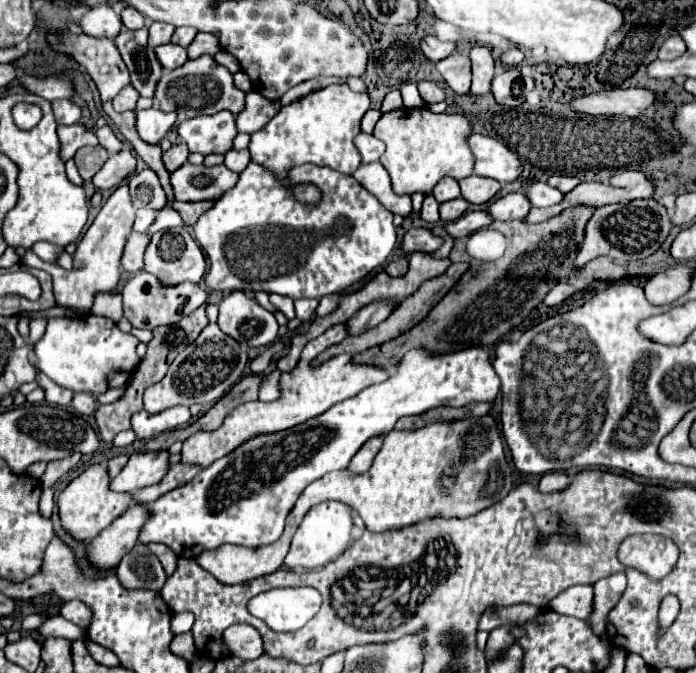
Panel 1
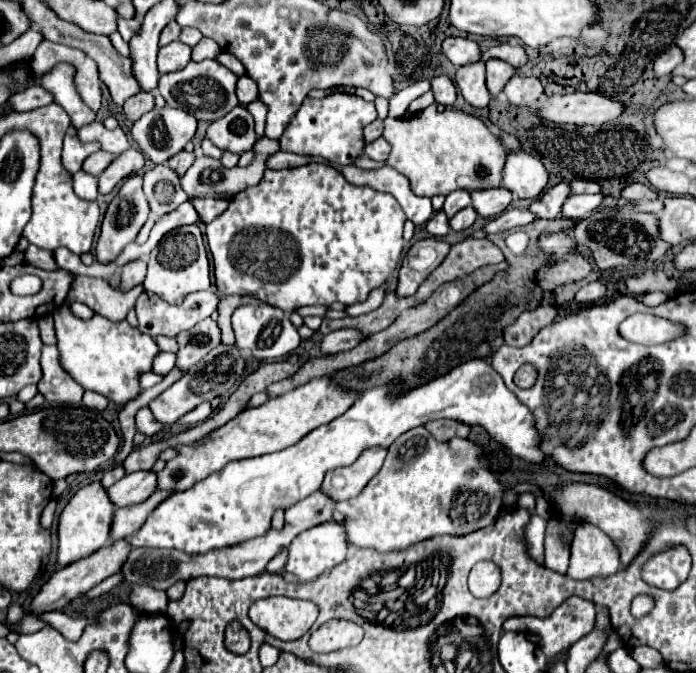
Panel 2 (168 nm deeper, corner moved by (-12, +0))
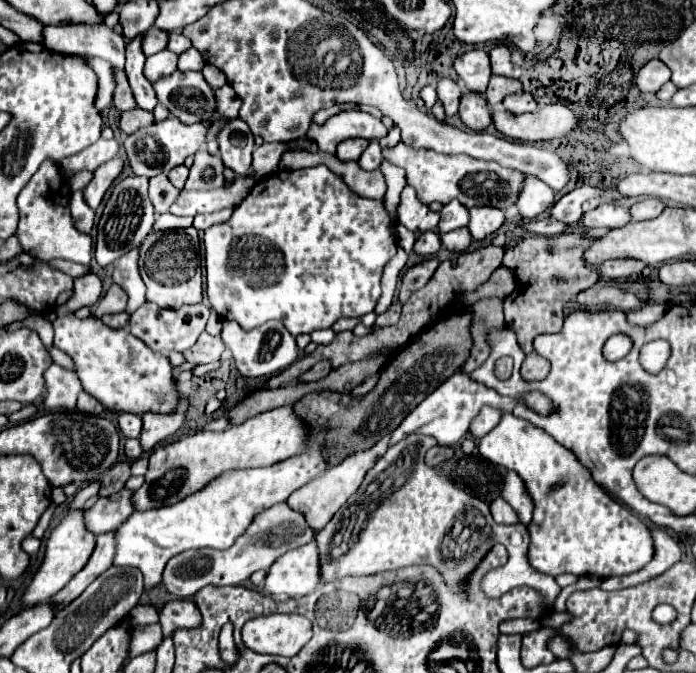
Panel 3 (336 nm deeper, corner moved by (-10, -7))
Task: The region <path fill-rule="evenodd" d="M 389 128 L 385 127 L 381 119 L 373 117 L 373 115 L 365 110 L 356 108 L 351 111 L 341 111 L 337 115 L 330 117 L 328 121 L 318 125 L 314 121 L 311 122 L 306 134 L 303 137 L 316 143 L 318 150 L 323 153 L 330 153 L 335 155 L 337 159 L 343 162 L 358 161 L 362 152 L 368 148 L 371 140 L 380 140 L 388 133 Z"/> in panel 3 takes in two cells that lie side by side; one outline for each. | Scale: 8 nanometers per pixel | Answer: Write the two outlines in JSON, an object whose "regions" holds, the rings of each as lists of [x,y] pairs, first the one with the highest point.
{"regions":[[[[356,108],[341,111],[322,125],[312,121],[303,137],[316,143],[320,152],[335,155],[338,145],[345,139],[380,140],[388,131],[389,128],[385,127],[381,119],[373,117],[368,110]]],[[[350,138],[342,141],[335,151],[336,158],[341,159],[343,162],[358,161],[362,152],[368,148],[371,140],[363,138]]]]}

